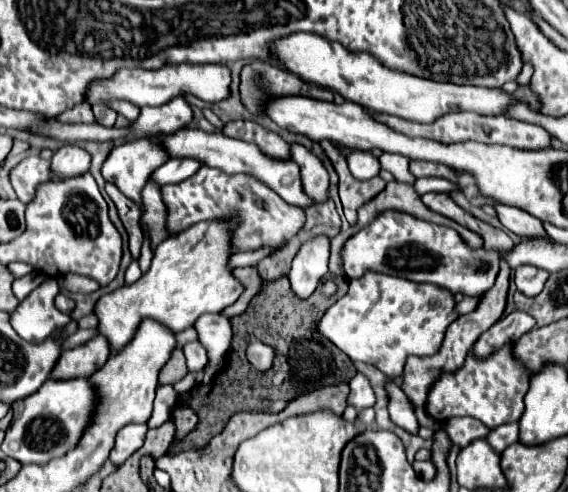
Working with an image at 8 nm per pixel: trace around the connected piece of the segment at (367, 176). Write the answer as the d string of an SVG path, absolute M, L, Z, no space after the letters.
M351 150L347 154L347 162L349 162L349 170L357 180L371 180L381 172L381 164L379 160L365 150Z

